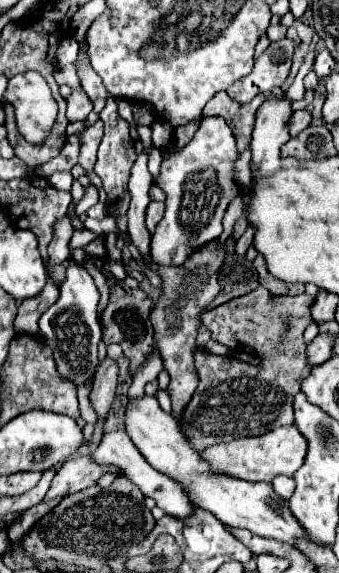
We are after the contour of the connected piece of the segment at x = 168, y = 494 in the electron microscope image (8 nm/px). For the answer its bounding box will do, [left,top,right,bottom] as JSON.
[92,430,190,518]

